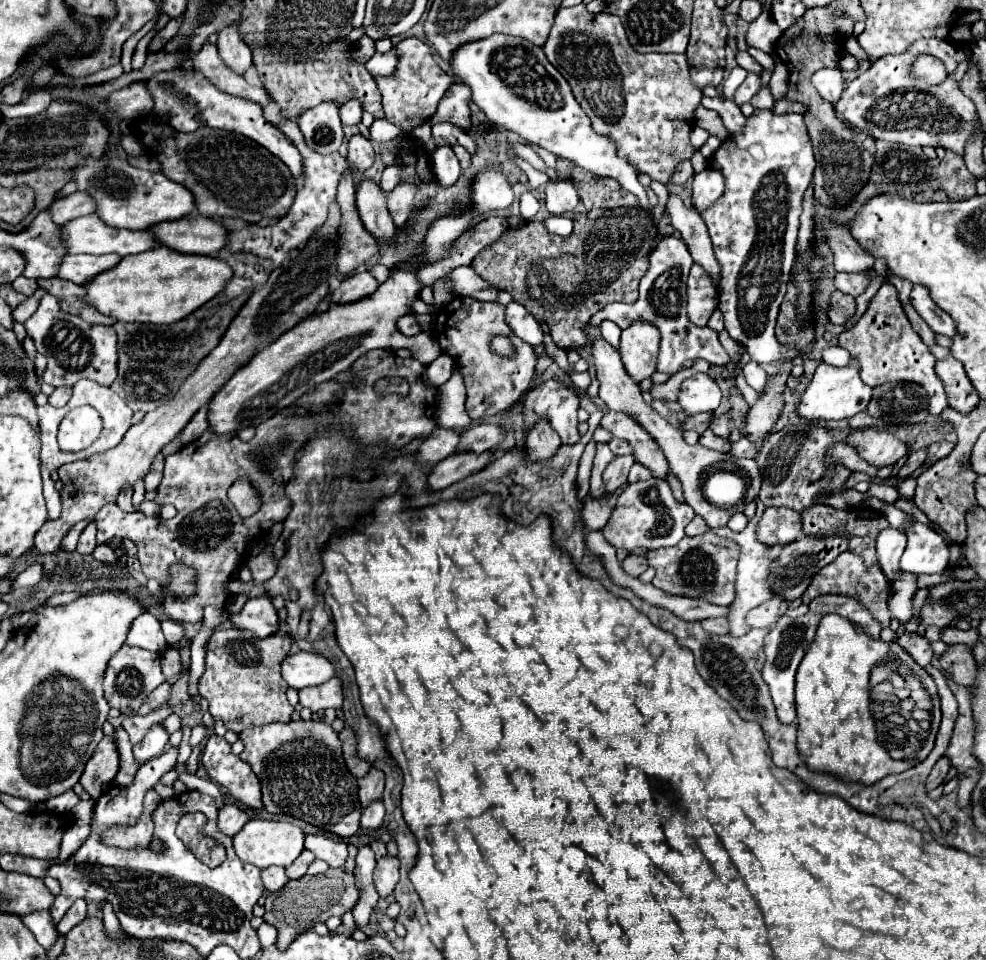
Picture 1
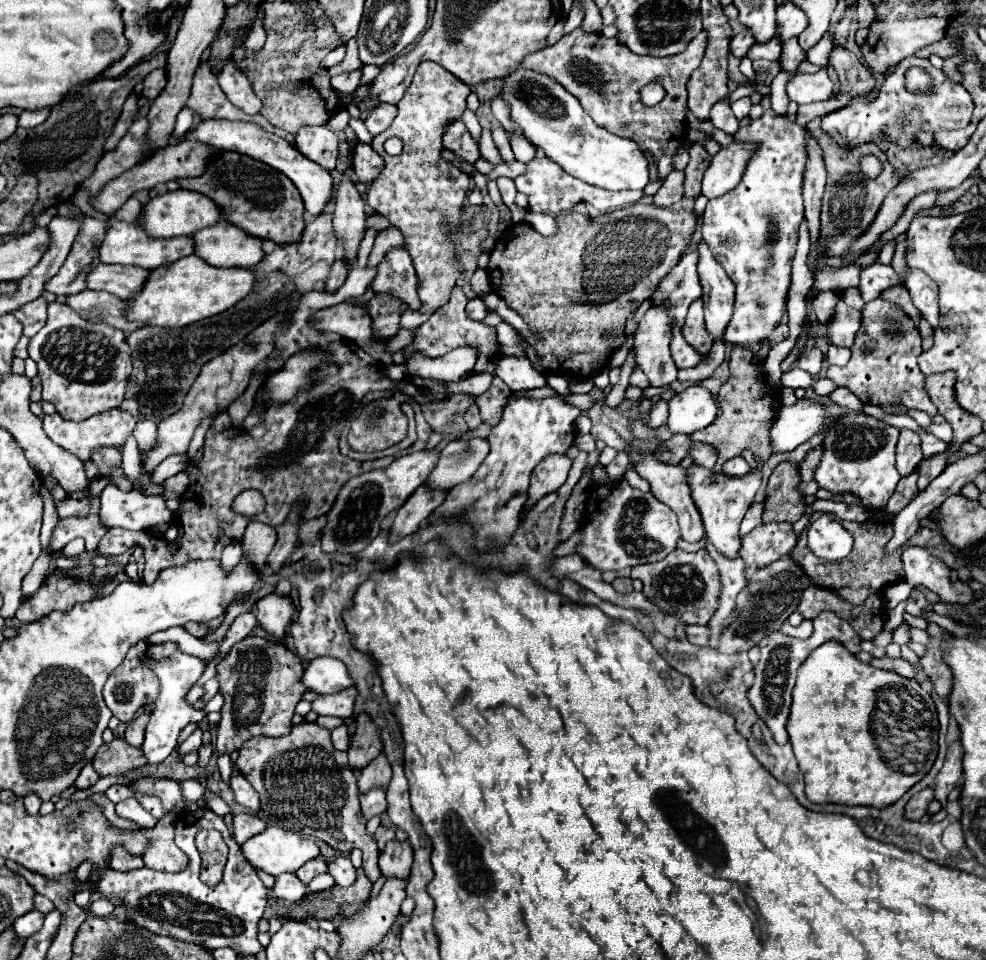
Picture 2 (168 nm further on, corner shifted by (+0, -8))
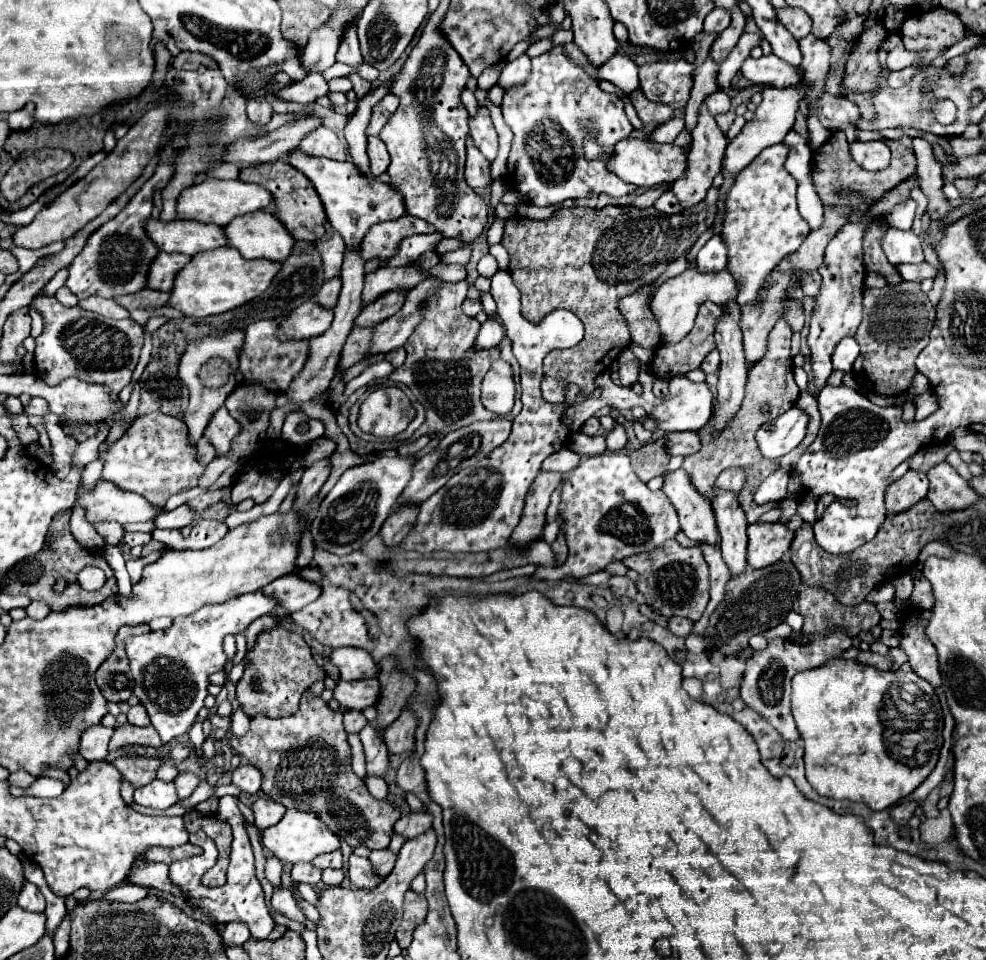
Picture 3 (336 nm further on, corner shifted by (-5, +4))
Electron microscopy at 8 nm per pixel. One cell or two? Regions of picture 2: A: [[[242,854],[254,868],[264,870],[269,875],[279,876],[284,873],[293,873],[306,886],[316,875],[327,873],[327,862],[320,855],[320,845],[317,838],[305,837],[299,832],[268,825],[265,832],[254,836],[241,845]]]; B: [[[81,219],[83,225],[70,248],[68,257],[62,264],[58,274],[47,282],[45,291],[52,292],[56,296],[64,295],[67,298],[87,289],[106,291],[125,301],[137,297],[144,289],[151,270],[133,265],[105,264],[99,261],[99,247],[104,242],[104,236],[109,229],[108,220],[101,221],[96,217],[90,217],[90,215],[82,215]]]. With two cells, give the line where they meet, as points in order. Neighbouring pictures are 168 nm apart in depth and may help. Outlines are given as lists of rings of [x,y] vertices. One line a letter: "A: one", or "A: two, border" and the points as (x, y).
A: two, border (320, 856), (306, 862), (294, 873)
B: two, border (101, 262), (86, 276), (86, 286), (88, 288)

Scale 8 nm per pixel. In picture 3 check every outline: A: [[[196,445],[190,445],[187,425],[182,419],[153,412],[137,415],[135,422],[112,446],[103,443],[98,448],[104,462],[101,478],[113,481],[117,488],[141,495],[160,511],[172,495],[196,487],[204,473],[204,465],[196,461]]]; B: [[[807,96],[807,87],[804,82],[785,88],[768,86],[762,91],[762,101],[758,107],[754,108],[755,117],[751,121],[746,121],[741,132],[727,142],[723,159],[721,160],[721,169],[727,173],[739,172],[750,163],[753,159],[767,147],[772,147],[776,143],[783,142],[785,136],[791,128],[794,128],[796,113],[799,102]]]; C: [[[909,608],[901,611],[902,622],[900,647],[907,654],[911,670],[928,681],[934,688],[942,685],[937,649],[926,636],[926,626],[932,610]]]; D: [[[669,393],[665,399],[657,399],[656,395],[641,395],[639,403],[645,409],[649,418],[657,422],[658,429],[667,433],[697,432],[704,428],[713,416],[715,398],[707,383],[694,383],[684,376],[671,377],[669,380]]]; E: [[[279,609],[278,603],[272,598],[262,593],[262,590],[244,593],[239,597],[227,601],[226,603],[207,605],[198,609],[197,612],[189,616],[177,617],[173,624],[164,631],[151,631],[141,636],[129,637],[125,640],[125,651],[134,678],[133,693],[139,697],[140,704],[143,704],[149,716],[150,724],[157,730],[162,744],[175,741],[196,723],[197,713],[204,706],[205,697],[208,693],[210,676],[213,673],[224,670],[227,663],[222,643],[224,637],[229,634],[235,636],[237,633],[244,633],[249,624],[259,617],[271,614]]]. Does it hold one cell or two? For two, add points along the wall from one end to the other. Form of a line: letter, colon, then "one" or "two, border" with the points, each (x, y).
A: one
B: one
C: one
D: one
E: one

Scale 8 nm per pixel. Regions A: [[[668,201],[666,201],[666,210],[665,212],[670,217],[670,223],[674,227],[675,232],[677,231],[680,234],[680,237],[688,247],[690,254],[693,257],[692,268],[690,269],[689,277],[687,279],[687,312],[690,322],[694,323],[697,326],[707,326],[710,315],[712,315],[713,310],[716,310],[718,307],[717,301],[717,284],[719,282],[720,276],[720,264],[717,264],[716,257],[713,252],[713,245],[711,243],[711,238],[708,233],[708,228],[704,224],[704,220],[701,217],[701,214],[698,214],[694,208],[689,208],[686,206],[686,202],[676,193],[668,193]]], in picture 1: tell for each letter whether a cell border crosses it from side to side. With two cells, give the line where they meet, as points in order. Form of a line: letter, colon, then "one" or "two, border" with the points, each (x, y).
A: two, border (693, 262), (697, 262), (717, 283)

